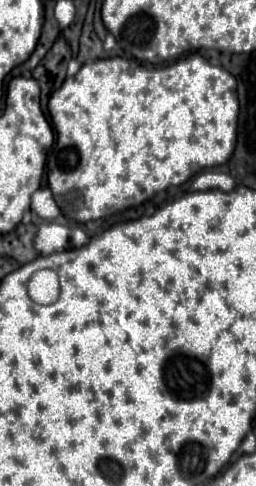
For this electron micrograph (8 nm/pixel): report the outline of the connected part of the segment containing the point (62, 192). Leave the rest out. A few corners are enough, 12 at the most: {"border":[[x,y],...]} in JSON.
{"border":[[201,54],[83,64],[49,98],[77,222],[235,150],[237,80]]}

